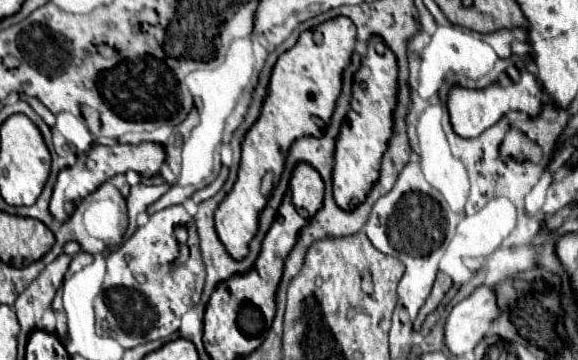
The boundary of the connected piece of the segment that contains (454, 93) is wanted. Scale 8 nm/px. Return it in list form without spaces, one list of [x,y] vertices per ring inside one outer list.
[[[520,68],[520,78],[510,80],[508,84],[494,82],[482,90],[464,88],[460,84],[454,84],[448,90],[448,102],[446,104],[448,104],[450,122],[452,122],[454,132],[462,138],[474,138],[474,136],[480,136],[492,124],[496,124],[510,110],[522,110],[528,116],[536,116],[542,108],[542,86],[534,74],[530,74],[526,68]]]

